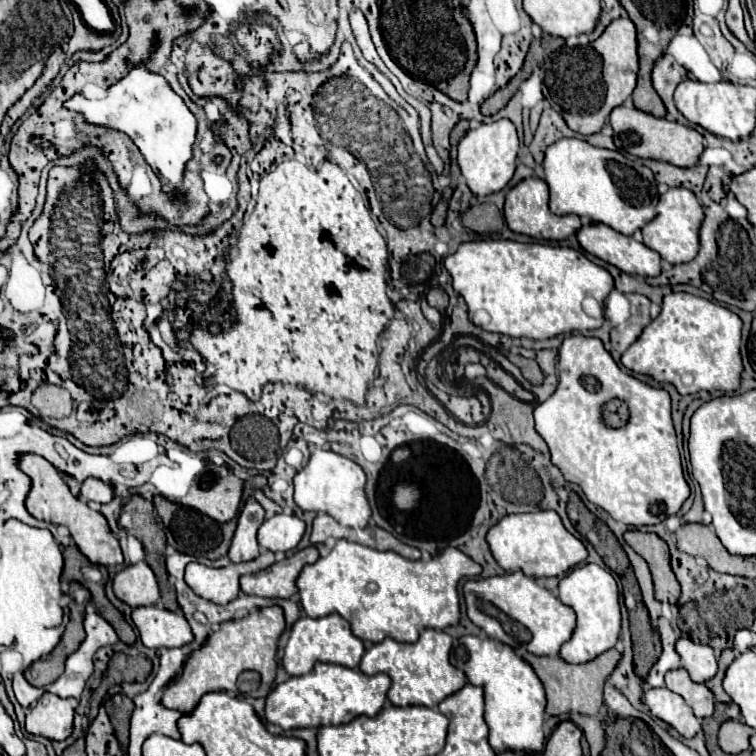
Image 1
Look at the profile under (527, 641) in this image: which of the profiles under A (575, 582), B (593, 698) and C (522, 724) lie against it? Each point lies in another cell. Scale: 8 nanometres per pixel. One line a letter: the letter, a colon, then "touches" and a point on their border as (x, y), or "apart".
A: touches (575, 621)
B: touches (538, 654)
C: touches (500, 641)

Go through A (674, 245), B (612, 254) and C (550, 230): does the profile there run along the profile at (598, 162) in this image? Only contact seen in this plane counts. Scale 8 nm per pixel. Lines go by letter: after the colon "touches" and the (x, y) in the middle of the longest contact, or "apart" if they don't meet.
A: touches (656, 212)
B: touches (610, 226)
C: touches (549, 207)

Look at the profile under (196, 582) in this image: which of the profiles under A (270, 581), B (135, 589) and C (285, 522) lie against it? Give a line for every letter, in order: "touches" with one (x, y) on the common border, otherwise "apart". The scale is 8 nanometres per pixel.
A: touches (254, 572)
B: apart
C: touches (269, 550)

